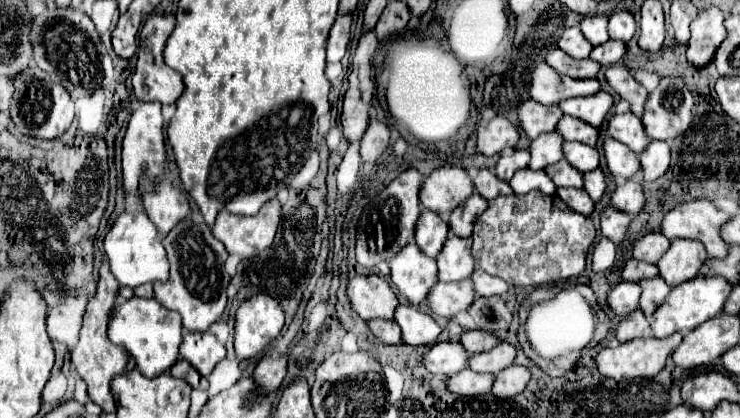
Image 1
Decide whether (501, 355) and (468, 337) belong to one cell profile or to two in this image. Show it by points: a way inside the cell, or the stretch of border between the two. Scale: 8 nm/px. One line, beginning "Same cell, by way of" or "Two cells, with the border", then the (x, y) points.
Two cells, with the border (470, 354), (477, 354), (490, 351), (491, 349), (493, 349), (493, 347), (496, 347), (500, 342)

